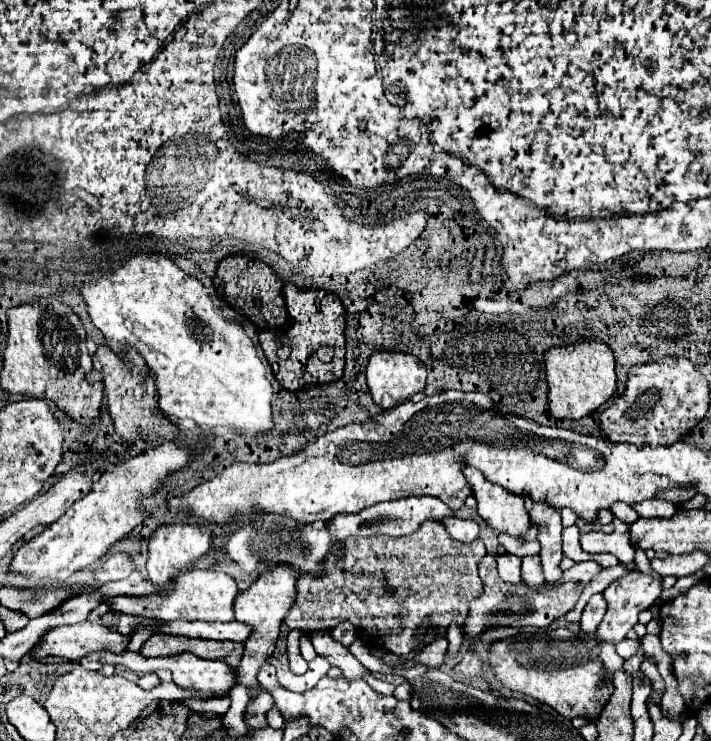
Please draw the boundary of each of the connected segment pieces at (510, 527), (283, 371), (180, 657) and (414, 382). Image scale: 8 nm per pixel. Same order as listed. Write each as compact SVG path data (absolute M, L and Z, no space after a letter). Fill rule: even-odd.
M464 457L456 459L462 463L462 473L472 485L472 495L478 501L480 517L498 533L508 533L520 539L522 533L530 527L530 517L524 507L524 497L506 491L502 485L490 483L482 471L476 467L468 467Z
M284 283L284 301L288 309L288 323L278 333L260 333L262 349L274 369L274 375L282 387L288 391L296 391L306 385L316 383L330 383L338 381L344 371L344 327L346 327L346 309L338 295L322 291L322 289L298 289L294 283ZM286 343L290 345L290 355L286 359L280 359L276 355L276 349ZM320 345L334 345L336 353L330 363L320 363L316 357L316 351ZM278 367L278 369L276 369Z
M94 651L94 653L88 653L86 657L80 659L80 665L86 667L86 669L92 669L92 671L98 671L102 669L104 663L110 663L110 665L124 665L136 672L140 673L152 673L155 669L168 669L172 671L172 681L182 687L182 689L188 689L188 691L196 691L196 693L202 693L206 699L212 699L212 697L224 697L230 693L230 689L236 685L236 675L232 671L230 665L222 663L222 661L208 661L208 659L200 659L196 657L194 653L178 653L178 655L166 655L166 657L145 658L140 653L126 651L122 655L116 655L112 651Z
M376 351L370 355L368 387L374 401L382 401L382 395L390 395L394 403L408 401L412 395L424 391L426 367L410 353L398 351Z

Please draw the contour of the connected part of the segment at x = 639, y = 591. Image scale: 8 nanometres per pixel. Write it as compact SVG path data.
M630 571L624 577L616 579L614 583L610 583L610 587L604 591L604 597L608 601L608 611L596 631L596 639L598 643L606 641L606 643L618 643L626 637L626 633L638 623L638 613L652 607L662 593L662 575L658 573L640 573L640 571Z

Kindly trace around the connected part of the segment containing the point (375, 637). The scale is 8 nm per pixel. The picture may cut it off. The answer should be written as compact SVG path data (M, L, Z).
M424 521L418 531L408 537L352 537L346 539L346 559L342 559L342 567L330 571L320 579L302 575L296 581L296 599L286 615L284 623L290 629L300 629L304 633L312 631L328 631L334 629L342 621L350 621L358 627L360 639L376 649L390 651L394 655L410 655L424 635L414 635L414 625L422 621L430 621L430 625L440 625L438 635L444 635L446 627L456 621L464 623L468 615L468 603L482 593L482 581L478 577L478 563L486 555L486 547L480 539L472 543L460 543L452 539L446 529L436 521Z

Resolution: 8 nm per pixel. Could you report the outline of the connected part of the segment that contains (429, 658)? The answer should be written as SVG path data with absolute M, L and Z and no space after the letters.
M438 637L432 645L428 645L416 659L420 663L426 663L428 667L436 667L444 661L444 655L448 651L448 639L446 637Z

